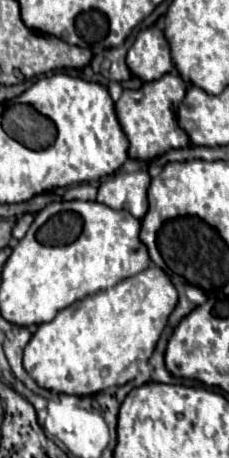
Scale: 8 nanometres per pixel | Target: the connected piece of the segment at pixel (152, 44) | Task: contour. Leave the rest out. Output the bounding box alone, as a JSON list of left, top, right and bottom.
[127,25,173,83]

